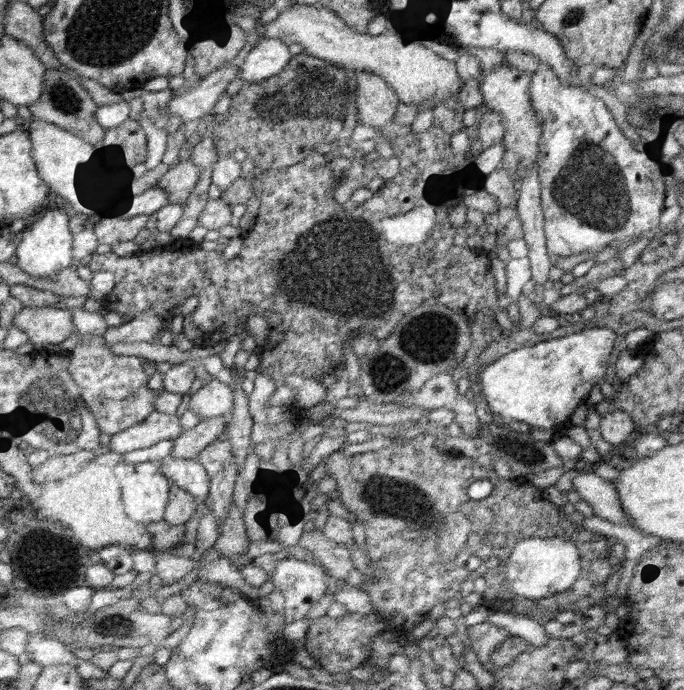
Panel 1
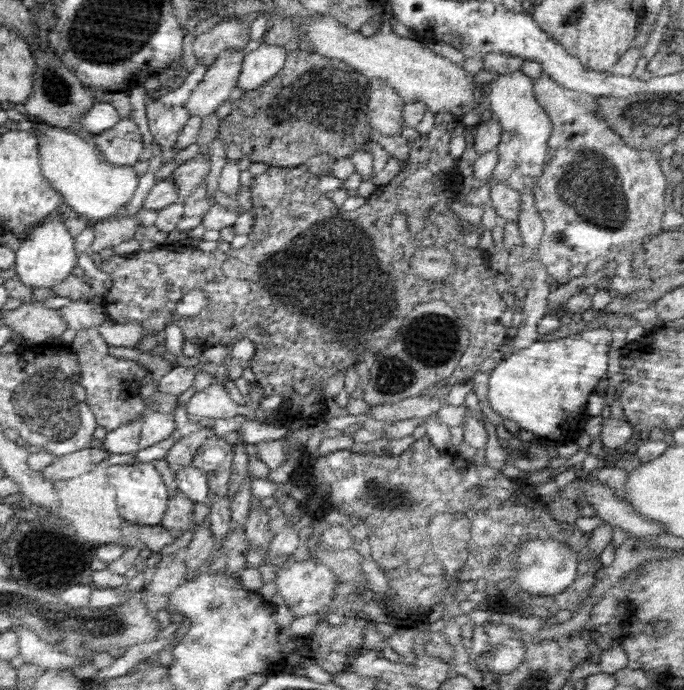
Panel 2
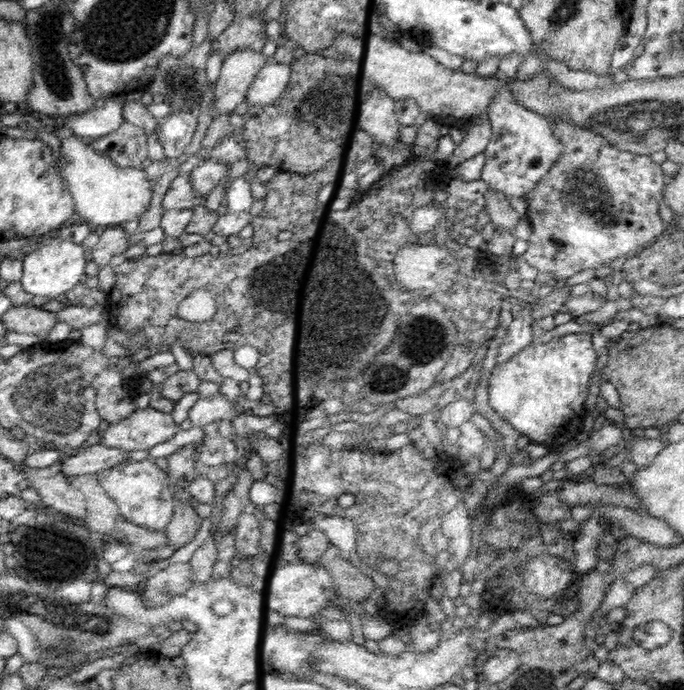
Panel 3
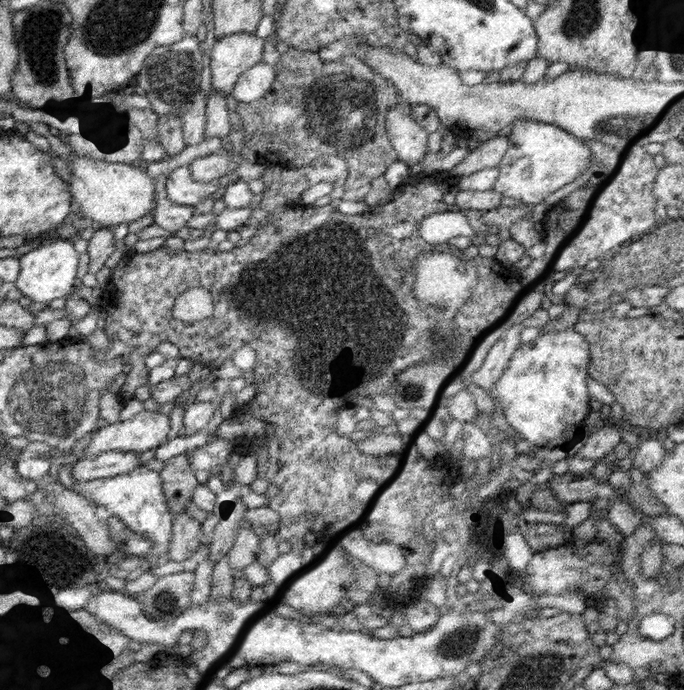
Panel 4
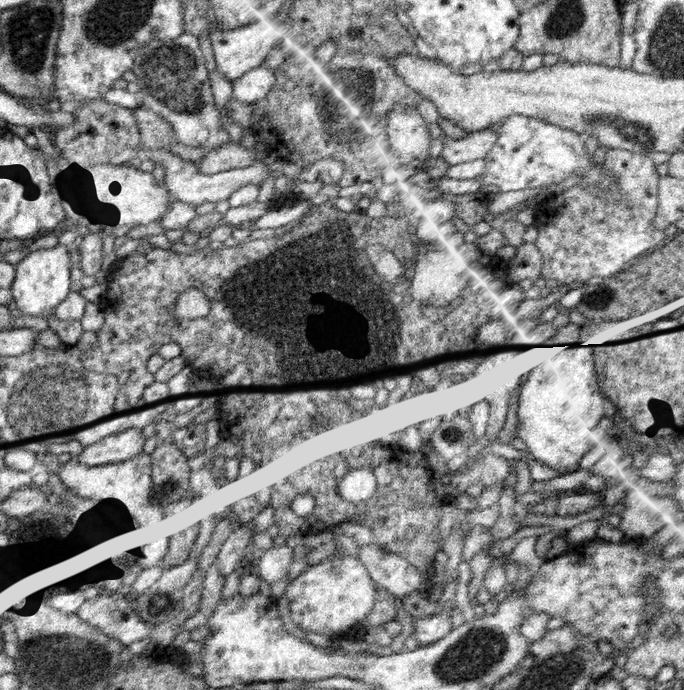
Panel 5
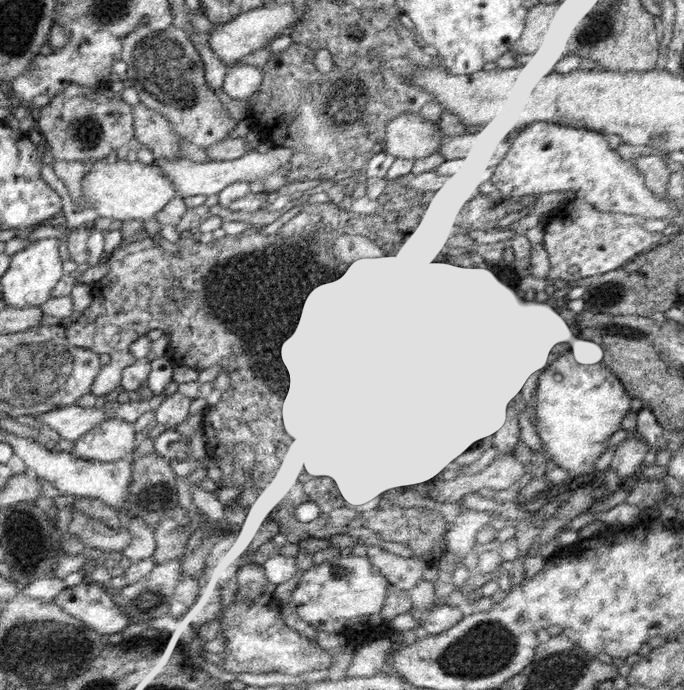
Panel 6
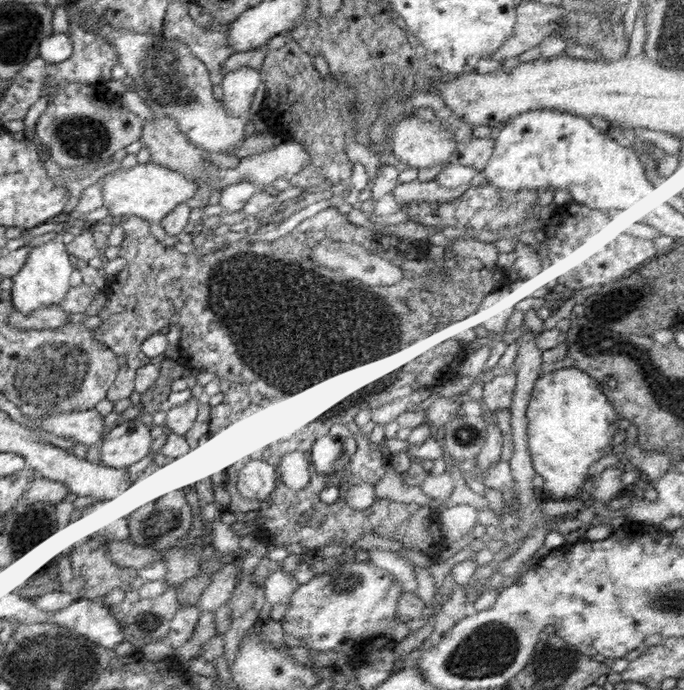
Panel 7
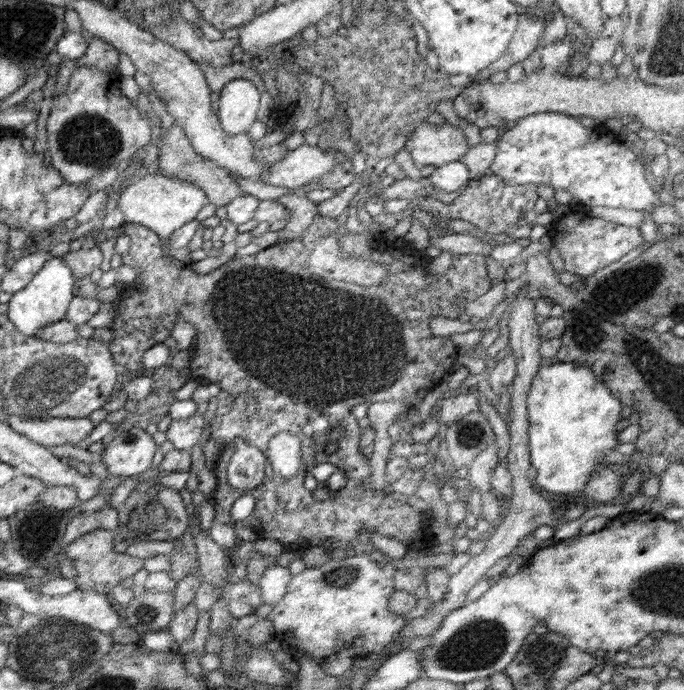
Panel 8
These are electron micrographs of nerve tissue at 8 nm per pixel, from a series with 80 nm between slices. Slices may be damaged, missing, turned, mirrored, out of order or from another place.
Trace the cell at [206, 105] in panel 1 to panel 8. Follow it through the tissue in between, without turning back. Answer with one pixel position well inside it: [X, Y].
[284, 22]

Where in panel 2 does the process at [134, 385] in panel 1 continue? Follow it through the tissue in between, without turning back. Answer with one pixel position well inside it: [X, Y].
[113, 384]

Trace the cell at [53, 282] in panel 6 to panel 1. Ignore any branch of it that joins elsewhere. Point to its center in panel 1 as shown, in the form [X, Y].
[47, 247]

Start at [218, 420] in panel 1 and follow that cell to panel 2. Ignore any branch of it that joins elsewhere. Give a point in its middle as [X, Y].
[181, 454]

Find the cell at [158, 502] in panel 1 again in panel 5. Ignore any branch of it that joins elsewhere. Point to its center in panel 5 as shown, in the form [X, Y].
[129, 484]

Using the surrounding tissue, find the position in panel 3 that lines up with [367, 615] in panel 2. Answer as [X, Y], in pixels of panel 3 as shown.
[356, 617]

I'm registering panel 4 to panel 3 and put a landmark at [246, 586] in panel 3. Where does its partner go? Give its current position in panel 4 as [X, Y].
[247, 593]

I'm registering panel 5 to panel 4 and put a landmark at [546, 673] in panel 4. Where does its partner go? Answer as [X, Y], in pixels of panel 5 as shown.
[558, 683]

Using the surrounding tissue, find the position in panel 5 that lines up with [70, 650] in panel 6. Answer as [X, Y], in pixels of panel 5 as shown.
[88, 662]

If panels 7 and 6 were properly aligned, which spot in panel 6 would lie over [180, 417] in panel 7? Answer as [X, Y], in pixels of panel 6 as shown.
[169, 416]

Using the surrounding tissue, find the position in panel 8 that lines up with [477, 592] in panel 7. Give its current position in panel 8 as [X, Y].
[465, 587]

